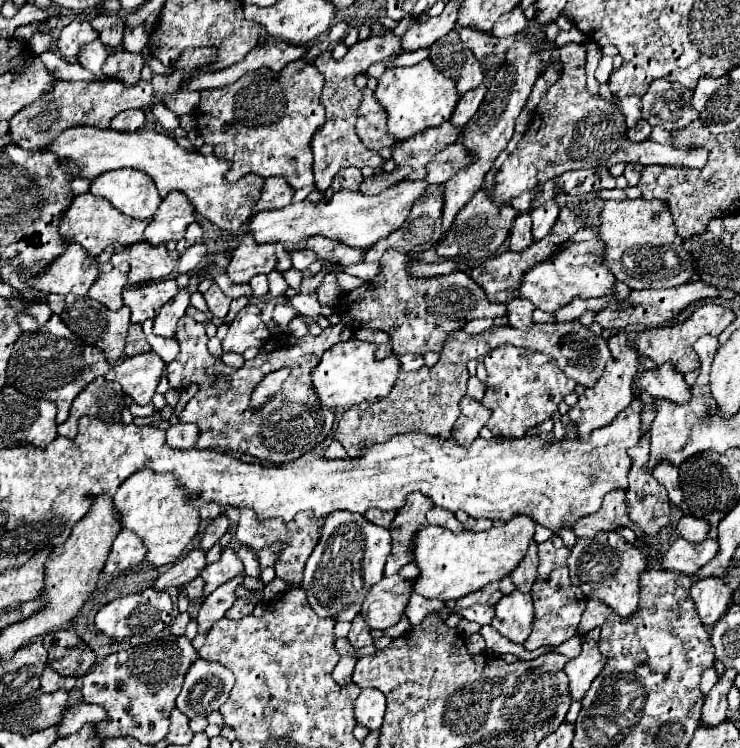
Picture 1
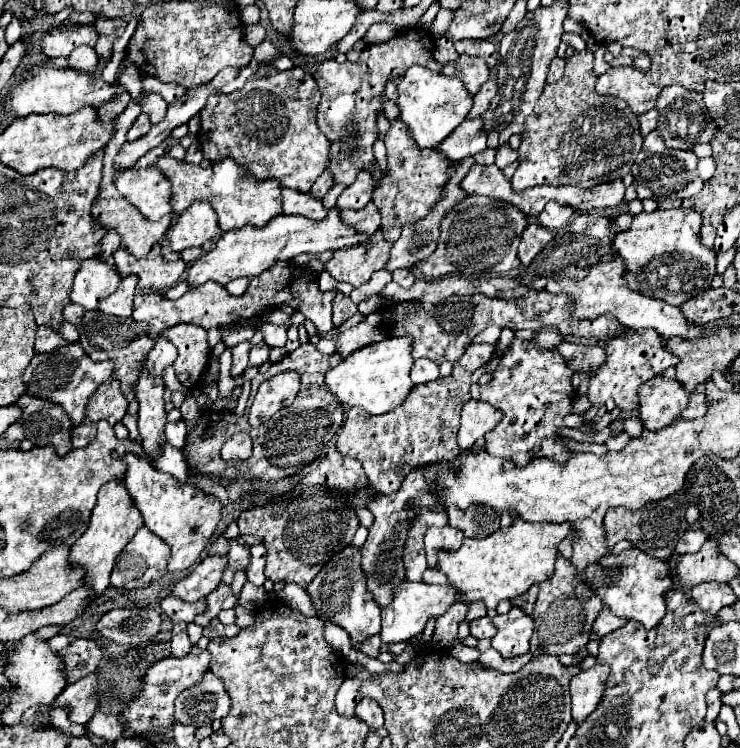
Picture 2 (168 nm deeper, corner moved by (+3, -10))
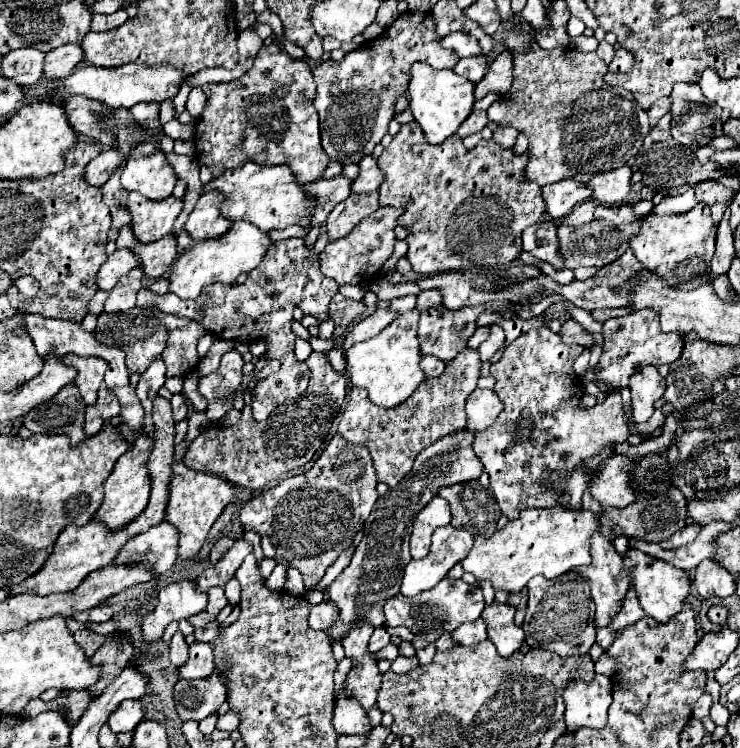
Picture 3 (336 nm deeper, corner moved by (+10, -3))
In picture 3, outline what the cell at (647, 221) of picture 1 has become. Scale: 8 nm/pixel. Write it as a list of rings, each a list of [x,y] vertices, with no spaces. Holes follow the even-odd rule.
[[[698,204],[692,212],[680,216],[652,216],[648,214],[640,222],[642,230],[636,238],[630,240],[630,248],[636,252],[636,258],[648,268],[652,274],[664,278],[670,286],[682,290],[694,290],[700,284],[710,280],[710,260],[714,256],[716,230],[718,224],[710,216],[710,208],[706,204]]]

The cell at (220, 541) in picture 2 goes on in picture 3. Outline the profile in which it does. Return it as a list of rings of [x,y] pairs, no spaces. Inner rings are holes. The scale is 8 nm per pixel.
[[[220,538],[216,544],[214,544],[214,548],[212,548],[212,552],[210,552],[210,562],[216,562],[216,560],[220,560],[220,556],[224,556],[224,552],[230,548],[234,544],[234,540],[232,538]]]

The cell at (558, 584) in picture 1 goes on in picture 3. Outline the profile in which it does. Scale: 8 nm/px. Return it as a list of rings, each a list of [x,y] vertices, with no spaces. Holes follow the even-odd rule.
[[[570,572],[552,580],[536,576],[528,582],[528,610],[522,630],[526,632],[526,644],[538,646],[560,656],[588,654],[596,640],[594,628],[594,604],[588,582]]]

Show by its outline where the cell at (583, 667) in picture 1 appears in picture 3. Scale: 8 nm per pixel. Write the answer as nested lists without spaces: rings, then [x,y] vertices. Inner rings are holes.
[[[596,674],[592,684],[574,680],[564,690],[566,702],[566,726],[570,732],[580,728],[604,728],[606,714],[612,704],[612,682],[610,678]]]

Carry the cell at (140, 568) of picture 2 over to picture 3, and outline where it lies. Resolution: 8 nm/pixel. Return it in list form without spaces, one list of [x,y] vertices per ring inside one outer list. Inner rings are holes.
[[[162,522],[160,526],[150,528],[148,532],[142,532],[138,536],[134,536],[118,554],[116,562],[120,564],[150,564],[150,568],[160,574],[160,572],[168,572],[176,558],[178,558],[178,534],[176,528],[172,528],[172,524]]]

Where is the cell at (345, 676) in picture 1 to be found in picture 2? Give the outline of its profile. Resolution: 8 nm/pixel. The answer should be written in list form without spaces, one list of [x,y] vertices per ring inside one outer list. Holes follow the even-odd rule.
[[[345,677],[339,691],[337,691],[337,697],[335,697],[335,705],[337,705],[337,711],[339,715],[355,715],[353,709],[357,705],[357,701],[361,699],[357,689],[361,687],[361,681],[357,677]]]

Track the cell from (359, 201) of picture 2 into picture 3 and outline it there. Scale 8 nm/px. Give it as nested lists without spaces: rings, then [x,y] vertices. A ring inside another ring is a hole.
[[[364,156],[364,160],[358,166],[360,166],[360,174],[352,184],[352,192],[362,194],[362,192],[374,192],[376,188],[380,188],[380,184],[384,182],[384,174],[380,172],[376,158]]]

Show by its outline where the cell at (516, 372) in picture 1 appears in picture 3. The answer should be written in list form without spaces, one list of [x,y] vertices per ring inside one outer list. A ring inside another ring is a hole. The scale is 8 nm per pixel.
[[[540,326],[516,338],[504,350],[502,358],[490,368],[490,374],[496,378],[494,392],[506,408],[490,428],[476,434],[474,452],[488,472],[498,506],[508,520],[516,520],[516,516],[526,508],[552,508],[558,504],[556,492],[544,492],[544,488],[540,488],[540,480],[544,480],[544,476],[550,476],[552,472],[570,472],[608,442],[626,442],[630,436],[620,394],[610,394],[604,404],[596,406],[596,410],[584,410],[578,406],[584,396],[584,386],[576,378],[572,364],[582,350],[584,348],[578,344],[564,344],[560,334],[552,332],[548,326]]]

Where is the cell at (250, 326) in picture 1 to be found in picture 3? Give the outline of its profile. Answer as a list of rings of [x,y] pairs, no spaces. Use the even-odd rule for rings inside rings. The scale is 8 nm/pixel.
[[[238,350],[226,352],[216,372],[200,378],[198,392],[208,400],[208,420],[218,422],[228,410],[232,410],[236,392],[242,386],[244,360]]]

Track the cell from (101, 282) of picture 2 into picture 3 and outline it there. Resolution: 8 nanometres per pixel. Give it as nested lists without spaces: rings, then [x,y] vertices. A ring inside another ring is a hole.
[[[128,248],[114,250],[98,272],[96,282],[98,282],[100,290],[112,290],[118,284],[118,280],[136,266],[140,266],[140,258],[136,254],[132,254],[132,250],[128,250]]]

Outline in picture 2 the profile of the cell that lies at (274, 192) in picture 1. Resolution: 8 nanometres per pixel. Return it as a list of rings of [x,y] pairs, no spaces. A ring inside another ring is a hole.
[[[283,189],[283,213],[299,213],[309,219],[323,219],[327,215],[327,209],[323,209],[321,201],[309,193]]]

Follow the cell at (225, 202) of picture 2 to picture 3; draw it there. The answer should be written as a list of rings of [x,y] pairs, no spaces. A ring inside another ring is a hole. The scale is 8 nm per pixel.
[[[246,162],[242,168],[222,172],[218,178],[204,186],[204,192],[208,190],[224,192],[226,202],[220,210],[228,220],[246,220],[262,232],[284,230],[290,224],[310,228],[312,224],[314,198],[308,198],[304,186],[298,184],[296,176],[288,166],[260,166],[256,162]]]

